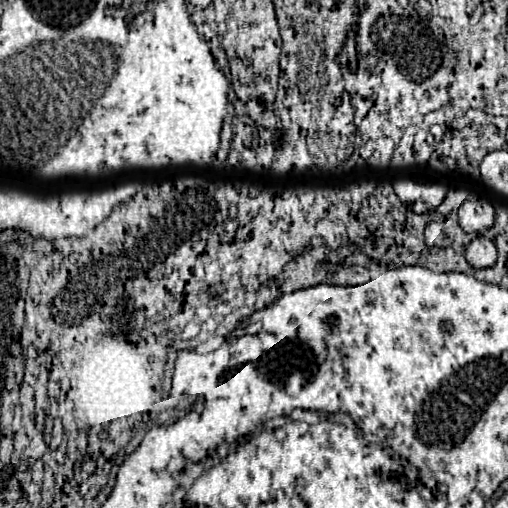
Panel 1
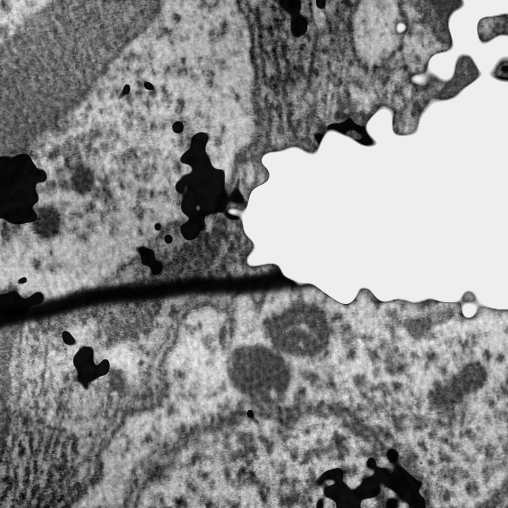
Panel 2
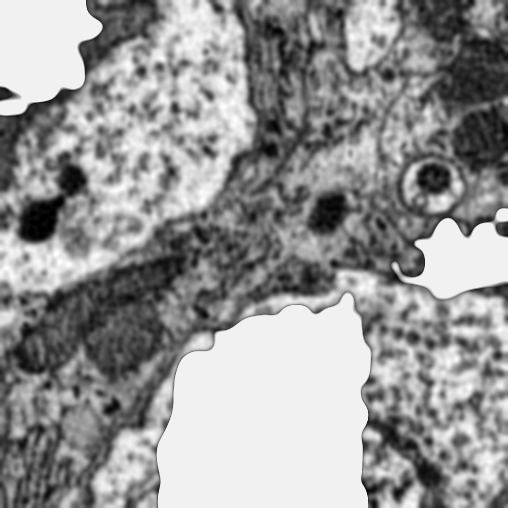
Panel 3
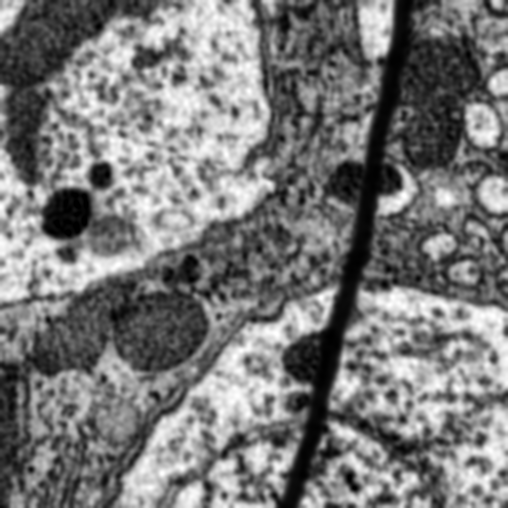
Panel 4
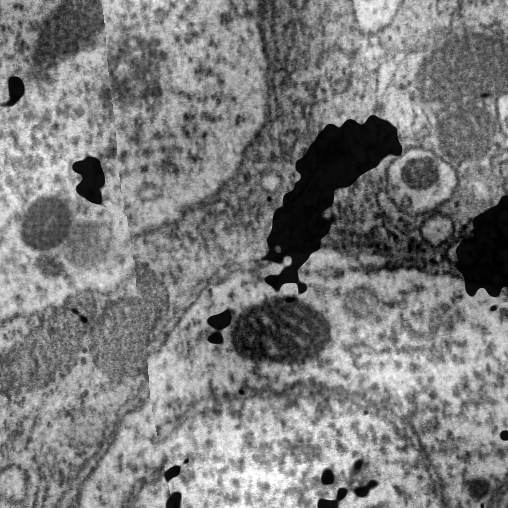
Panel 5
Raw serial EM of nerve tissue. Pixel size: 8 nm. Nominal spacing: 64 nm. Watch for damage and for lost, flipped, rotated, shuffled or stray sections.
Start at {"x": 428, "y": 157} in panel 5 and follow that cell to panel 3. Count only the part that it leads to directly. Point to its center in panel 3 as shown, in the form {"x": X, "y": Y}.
{"x": 440, "y": 180}

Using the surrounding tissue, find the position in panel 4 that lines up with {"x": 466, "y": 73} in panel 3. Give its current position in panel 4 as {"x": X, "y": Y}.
{"x": 419, "y": 76}

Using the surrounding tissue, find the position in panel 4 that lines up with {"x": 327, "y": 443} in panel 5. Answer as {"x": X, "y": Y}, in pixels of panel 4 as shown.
{"x": 324, "y": 458}

